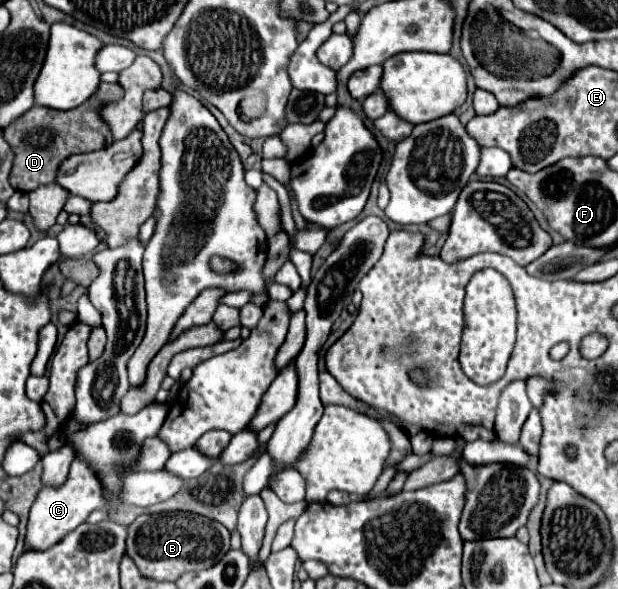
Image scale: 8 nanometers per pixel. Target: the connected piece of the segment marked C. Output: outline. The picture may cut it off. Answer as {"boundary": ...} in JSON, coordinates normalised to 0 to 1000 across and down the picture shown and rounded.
{"boundary":[[[129,772],[117,783],[113,803],[104,823],[97,827],[71,827],[58,840],[58,854],[49,864],[45,881],[45,905],[42,905],[42,932],[78,932],[87,922],[94,922],[107,905],[123,898],[129,888],[139,885],[139,878],[152,864],[172,864],[175,847],[168,847],[168,827],[162,827],[162,813],[149,806],[149,793],[129,779]]]}

